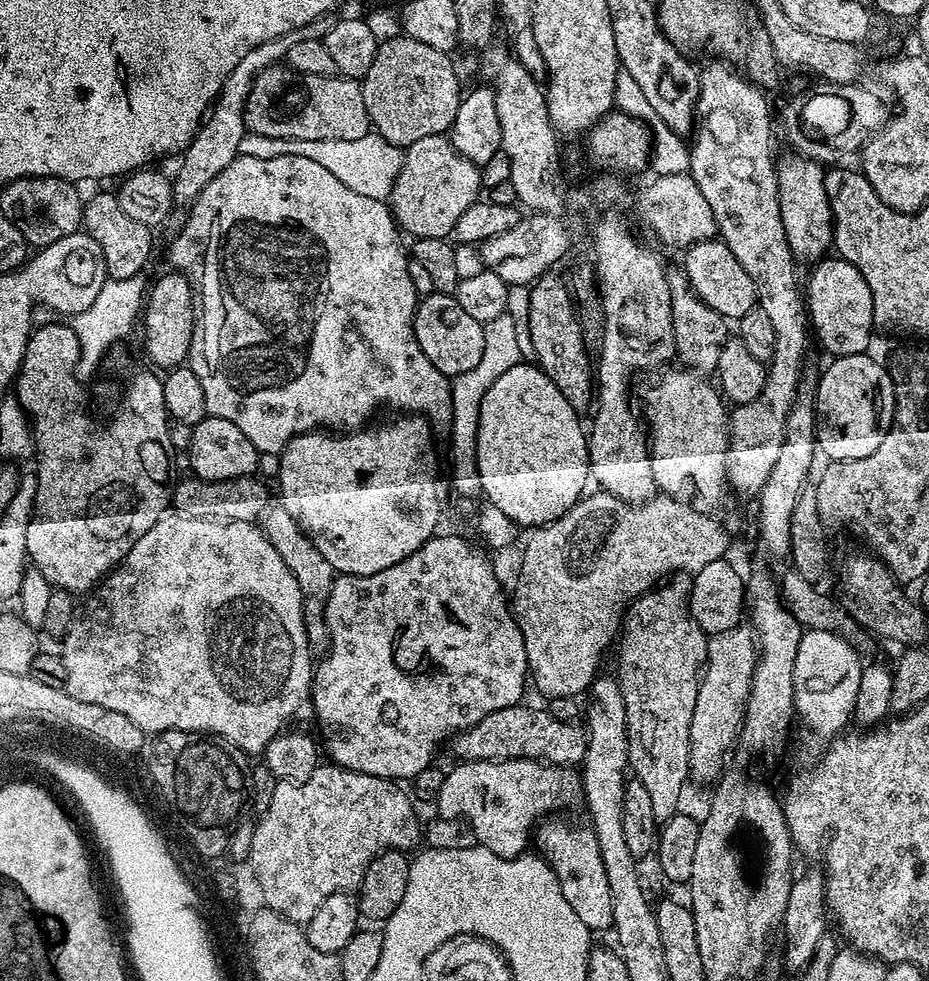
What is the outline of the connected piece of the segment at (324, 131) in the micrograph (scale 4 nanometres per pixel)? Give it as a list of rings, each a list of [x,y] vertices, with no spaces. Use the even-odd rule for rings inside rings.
[[[279,63],[270,65],[257,74],[257,77],[253,80],[253,84],[250,86],[249,97],[246,98],[244,108],[244,126],[251,135],[269,136],[270,138],[278,138],[279,140],[341,140],[342,142],[354,142],[354,138],[362,138],[373,131],[370,118],[366,114],[366,102],[364,101],[364,95],[360,89],[360,80],[350,80],[339,74],[335,76],[315,76],[314,74],[306,74],[302,76],[293,74],[288,70],[280,72],[280,69],[282,68]]]

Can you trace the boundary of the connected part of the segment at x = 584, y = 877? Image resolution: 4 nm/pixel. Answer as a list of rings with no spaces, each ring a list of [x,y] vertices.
[[[548,818],[535,829],[534,844],[537,844],[539,855],[547,860],[552,867],[552,873],[560,879],[560,889],[570,902],[570,910],[582,918],[582,922],[593,933],[609,931],[612,928],[612,902],[610,898],[610,882],[606,882],[606,866],[602,866],[602,850],[598,850],[598,838],[591,827],[579,828],[568,820]]]

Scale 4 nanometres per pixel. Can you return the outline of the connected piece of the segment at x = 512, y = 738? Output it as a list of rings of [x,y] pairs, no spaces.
[[[521,702],[494,710],[474,726],[465,728],[451,737],[452,752],[457,761],[469,760],[533,760],[547,765],[580,766],[588,749],[588,734],[579,723],[559,721],[545,710],[527,708]]]

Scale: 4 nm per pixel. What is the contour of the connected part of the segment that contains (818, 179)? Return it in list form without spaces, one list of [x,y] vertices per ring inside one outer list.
[[[789,154],[776,166],[778,178],[778,198],[780,199],[780,217],[786,230],[788,245],[797,261],[810,260],[816,262],[833,247],[832,211],[826,194],[824,177],[826,168],[823,163],[797,155]]]

